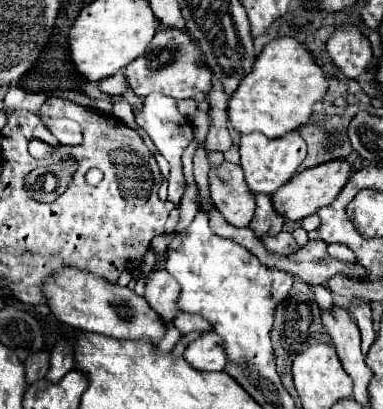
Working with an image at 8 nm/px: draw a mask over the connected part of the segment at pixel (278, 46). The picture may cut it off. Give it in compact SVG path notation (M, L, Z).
M280 37L262 49L250 75L242 79L234 95L228 99L228 121L238 133L260 131L268 139L278 139L310 119L312 105L322 101L326 89L328 79L310 51L306 51L294 37Z

